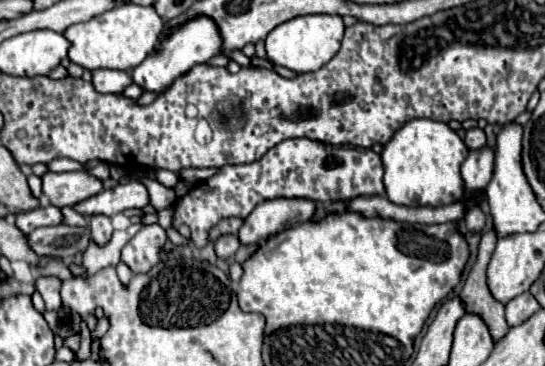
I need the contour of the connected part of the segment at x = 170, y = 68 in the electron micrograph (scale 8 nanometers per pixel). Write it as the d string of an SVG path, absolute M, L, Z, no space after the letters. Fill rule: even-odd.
M200 16L200 18L194 18L178 28L174 28L174 32L170 32L170 36L158 44L158 48L138 66L132 70L132 80L144 90L144 92L164 92L168 90L168 86L178 78L182 76L182 72L190 70L194 64L202 64L202 62L208 62L212 56L216 54L228 54L232 60L236 60L240 66L248 66L248 68L254 68L252 60L248 56L244 56L240 50L234 50L234 52L222 52L222 38L220 38L220 32L216 28L216 24L206 18L206 16Z

